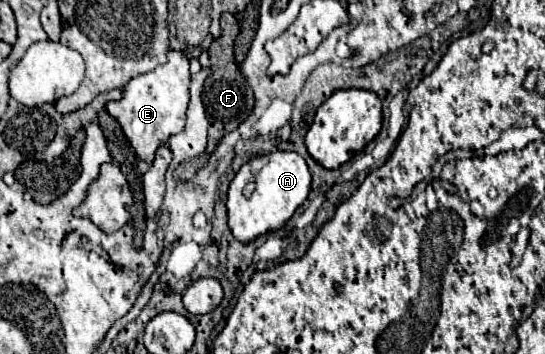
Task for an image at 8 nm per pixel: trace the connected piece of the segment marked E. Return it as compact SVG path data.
M168 51L168 61L164 65L158 65L154 71L130 79L122 87L122 99L106 103L108 113L122 125L138 157L152 161L156 149L162 147L174 133L180 133L184 129L186 109L190 101L188 83L188 59L182 51Z

